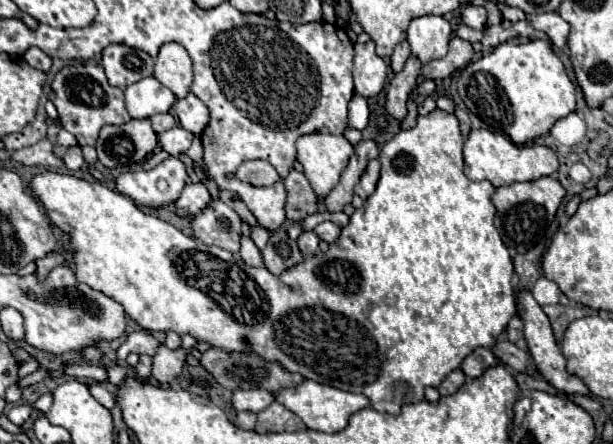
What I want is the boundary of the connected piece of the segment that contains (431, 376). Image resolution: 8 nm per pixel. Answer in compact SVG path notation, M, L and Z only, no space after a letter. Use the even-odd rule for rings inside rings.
M435 108L433 112L429 112L425 116L417 116L417 124L413 128L397 132L381 148L379 162L381 162L381 178L377 182L375 192L365 200L365 204L361 208L357 208L353 212L349 224L341 230L339 240L333 246L329 246L327 252L317 252L313 258L305 258L301 264L293 266L291 270L287 270L285 274L279 274L279 276L265 270L265 266L259 266L259 268L245 266L245 262L241 262L239 254L231 254L227 250L221 250L219 246L207 246L197 238L185 236L175 226L159 220L157 216L145 214L137 204L133 204L131 198L125 198L123 194L107 188L101 182L89 182L89 180L83 180L83 178L77 178L71 174L39 172L31 178L27 188L33 196L33 200L41 204L41 208L47 214L47 218L51 220L51 224L61 228L69 236L67 248L73 252L71 264L73 264L75 278L79 282L85 282L93 290L99 290L105 296L117 300L125 308L125 314L129 318L133 318L141 328L145 328L149 332L173 330L181 336L191 334L193 338L205 340L211 346L217 346L225 352L257 352L265 360L277 360L289 372L299 372L307 380L315 380L315 382L335 386L341 390L365 394L377 412L399 414L403 404L421 402L425 388L427 386L437 388L445 380L445 376L449 372L457 370L461 366L463 358L467 354L471 354L475 348L479 348L479 346L491 348L497 342L497 336L507 328L507 322L513 318L513 314L517 314L515 296L513 296L513 274L515 272L513 272L513 262L509 258L509 252L499 236L499 230L493 224L495 206L491 204L491 194L493 194L495 186L487 180L481 180L481 182L469 180L463 172L463 136L459 132L459 122L457 122L455 114L447 114L439 108ZM329 330L335 330L337 334L343 336L343 338L337 338L337 342L333 342L335 344L333 348L337 348L337 352L335 352L337 356L333 356L333 352L327 352L321 348L321 340L329 340L329 334L331 334Z

